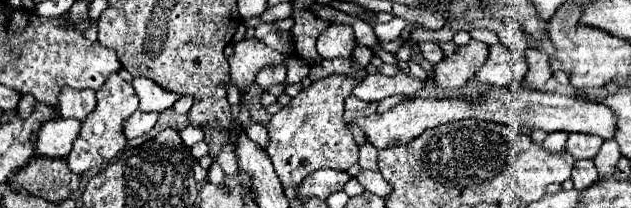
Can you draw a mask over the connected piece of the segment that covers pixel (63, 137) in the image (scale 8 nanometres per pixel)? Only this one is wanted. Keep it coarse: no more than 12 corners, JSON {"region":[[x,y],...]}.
{"region":[[55,118],[39,130],[35,154],[67,158],[81,122]]}

